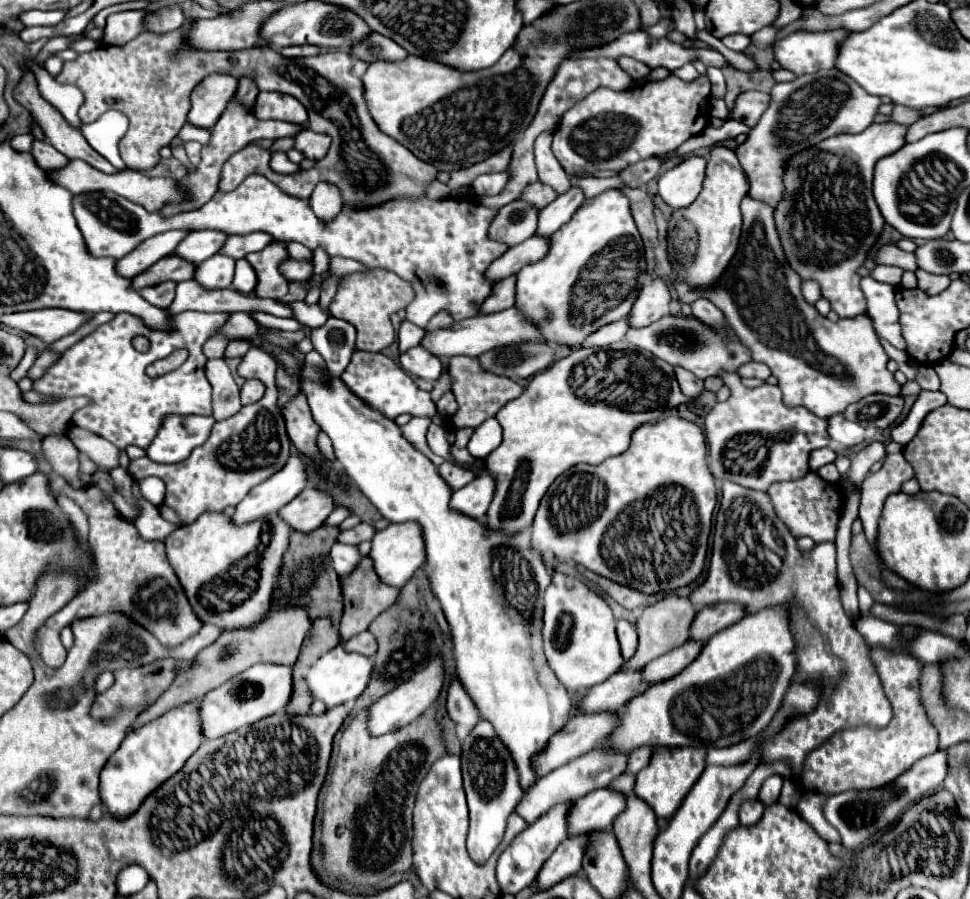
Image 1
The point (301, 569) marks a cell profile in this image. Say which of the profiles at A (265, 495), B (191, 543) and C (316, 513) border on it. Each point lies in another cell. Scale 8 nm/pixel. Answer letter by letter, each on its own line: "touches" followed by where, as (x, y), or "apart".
A: apart
B: touches (279, 568)
C: touches (307, 532)

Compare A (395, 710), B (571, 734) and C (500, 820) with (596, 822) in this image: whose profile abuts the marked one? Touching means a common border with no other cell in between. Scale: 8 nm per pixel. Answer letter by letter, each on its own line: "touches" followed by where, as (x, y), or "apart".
A: apart
B: apart
C: apart

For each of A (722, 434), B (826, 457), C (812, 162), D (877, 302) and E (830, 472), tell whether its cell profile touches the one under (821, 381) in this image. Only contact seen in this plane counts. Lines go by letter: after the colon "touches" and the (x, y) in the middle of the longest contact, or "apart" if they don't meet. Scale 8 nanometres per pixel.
A: touches (797, 406)
B: apart
C: touches (782, 248)
D: touches (872, 325)
E: apart

